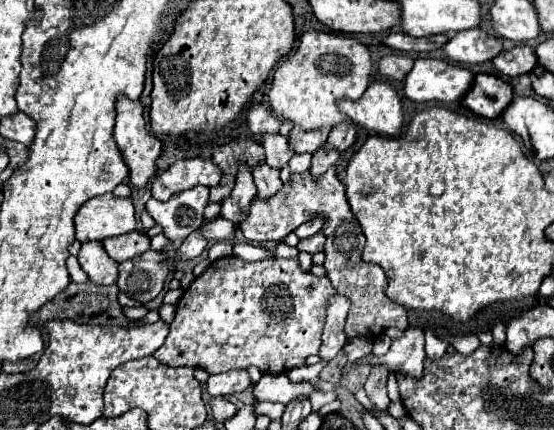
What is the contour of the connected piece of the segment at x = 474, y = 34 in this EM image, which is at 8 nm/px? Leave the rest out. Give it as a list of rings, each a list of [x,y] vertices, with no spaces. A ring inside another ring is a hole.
[[[470,28],[454,34],[444,46],[444,54],[452,62],[464,62],[464,64],[478,64],[492,60],[498,52],[504,50],[502,38],[490,36],[482,32],[480,28]]]

